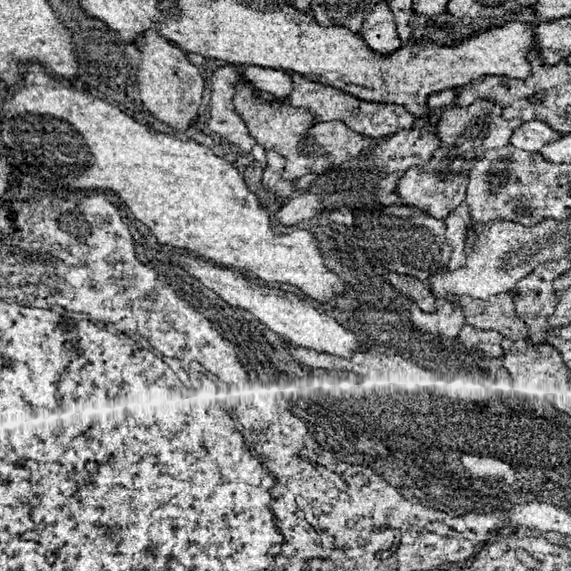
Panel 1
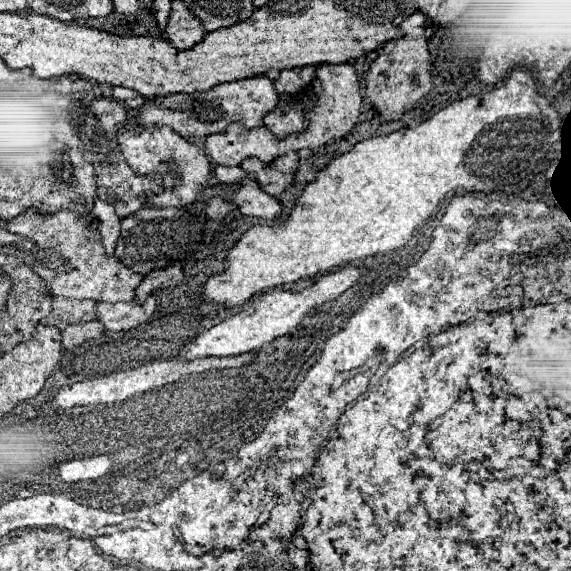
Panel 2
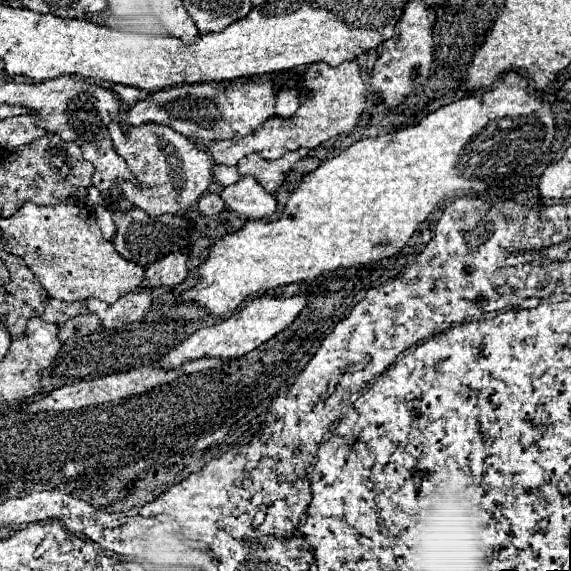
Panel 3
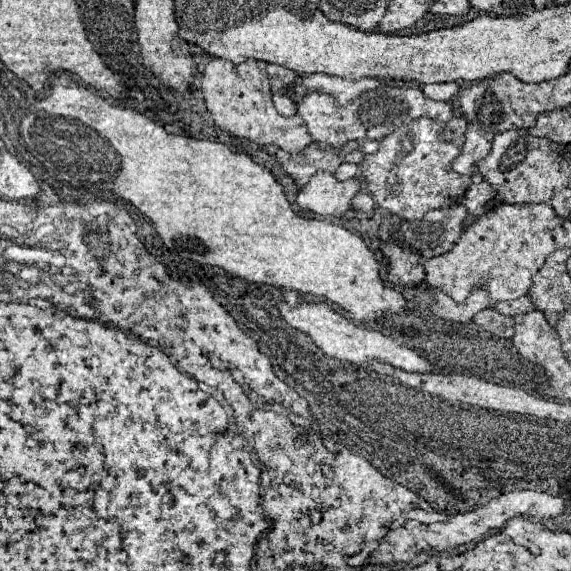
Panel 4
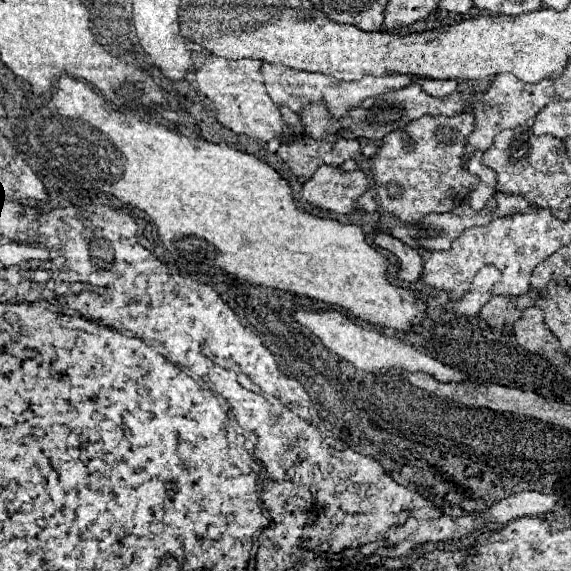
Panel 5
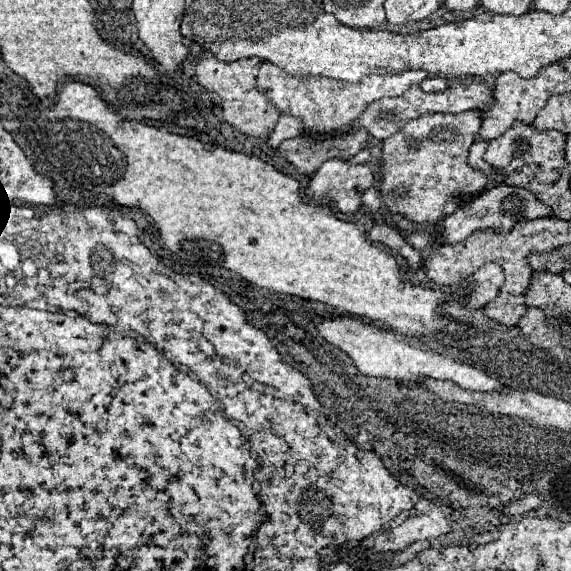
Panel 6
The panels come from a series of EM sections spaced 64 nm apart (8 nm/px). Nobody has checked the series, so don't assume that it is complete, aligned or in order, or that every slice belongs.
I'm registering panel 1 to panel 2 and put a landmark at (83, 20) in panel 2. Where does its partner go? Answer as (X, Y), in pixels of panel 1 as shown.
(481, 20)

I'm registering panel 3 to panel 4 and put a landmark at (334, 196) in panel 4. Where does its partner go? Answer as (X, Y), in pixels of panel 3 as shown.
(236, 196)

